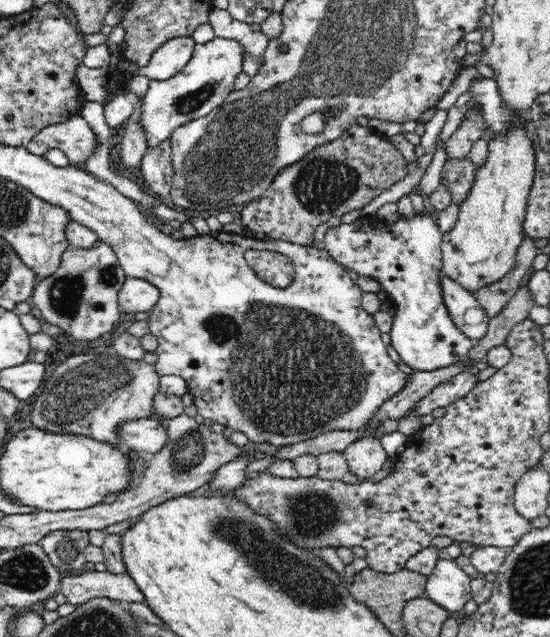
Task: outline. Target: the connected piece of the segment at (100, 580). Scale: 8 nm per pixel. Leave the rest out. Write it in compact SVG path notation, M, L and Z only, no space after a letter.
M95 569L82 574L63 573L58 591L63 593L67 603L73 605L81 605L96 597L117 600L122 604L145 600L139 586L129 574L115 575Z

